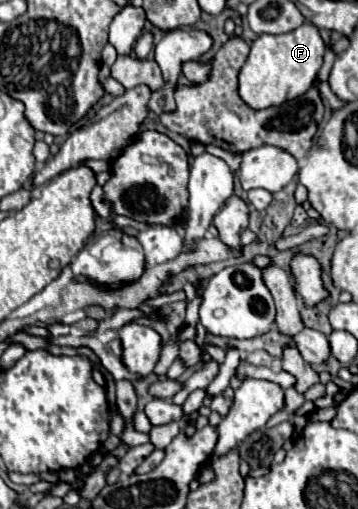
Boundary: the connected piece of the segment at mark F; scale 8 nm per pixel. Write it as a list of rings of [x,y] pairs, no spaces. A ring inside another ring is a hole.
[[[303,23],[301,27],[281,35],[259,35],[239,73],[241,99],[253,109],[265,109],[299,97],[313,85],[323,65],[323,51],[325,43],[313,23]]]

